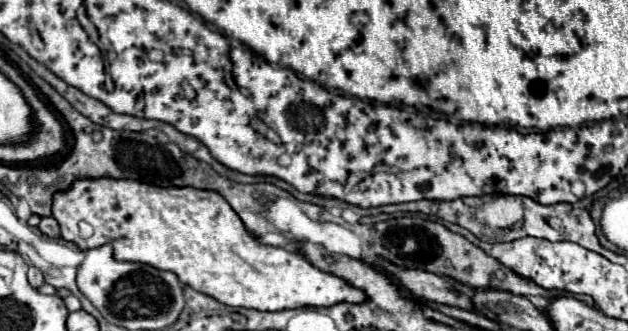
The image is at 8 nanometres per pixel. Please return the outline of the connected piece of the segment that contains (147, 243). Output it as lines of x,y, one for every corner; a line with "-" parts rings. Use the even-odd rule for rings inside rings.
113,177
75,179
67,191
53,195
53,217
59,221
61,237
73,241
79,249
113,245
117,261
137,261
173,271
183,285
229,307
283,311
367,301
361,289
317,269
301,253
259,243
243,227
231,205
215,191
157,187
153,183
-
79,221
87,221
93,227
89,239
79,237

